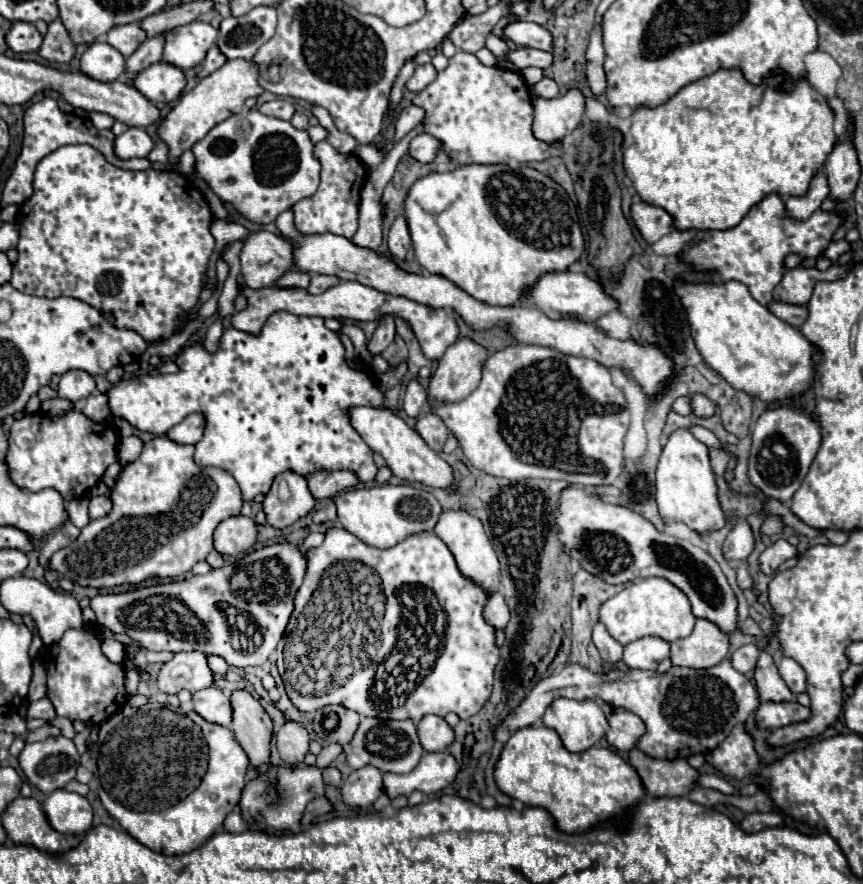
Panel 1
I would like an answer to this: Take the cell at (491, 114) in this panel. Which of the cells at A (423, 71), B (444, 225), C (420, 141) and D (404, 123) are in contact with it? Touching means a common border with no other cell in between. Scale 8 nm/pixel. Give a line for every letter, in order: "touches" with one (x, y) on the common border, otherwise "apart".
A: touches (429, 83)
B: touches (481, 163)
C: touches (434, 137)
D: touches (420, 107)

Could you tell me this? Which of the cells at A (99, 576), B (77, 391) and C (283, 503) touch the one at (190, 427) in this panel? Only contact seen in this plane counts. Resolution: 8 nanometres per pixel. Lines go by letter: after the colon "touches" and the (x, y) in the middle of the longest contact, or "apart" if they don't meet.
A: touches (176, 441)
B: apart
C: apart

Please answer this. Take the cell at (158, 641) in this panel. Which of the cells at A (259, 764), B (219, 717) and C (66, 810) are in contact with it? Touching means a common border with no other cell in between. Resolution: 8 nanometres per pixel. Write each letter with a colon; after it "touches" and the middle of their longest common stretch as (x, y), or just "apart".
A: apart
B: apart
C: apart

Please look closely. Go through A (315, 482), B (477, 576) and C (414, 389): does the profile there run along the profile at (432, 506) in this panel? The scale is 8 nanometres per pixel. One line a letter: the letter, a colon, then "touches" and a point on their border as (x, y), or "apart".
A: touches (346, 490)
B: touches (438, 520)
C: apart

